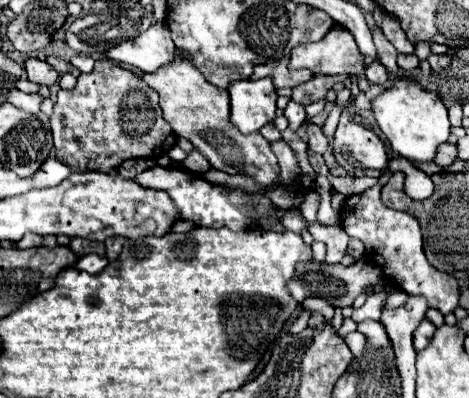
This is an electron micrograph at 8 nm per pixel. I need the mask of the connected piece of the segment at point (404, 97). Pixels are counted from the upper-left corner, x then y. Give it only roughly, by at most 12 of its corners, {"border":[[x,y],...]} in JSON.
{"border":[[404,78],[372,110],[392,150],[434,162],[450,136],[434,92]]}

